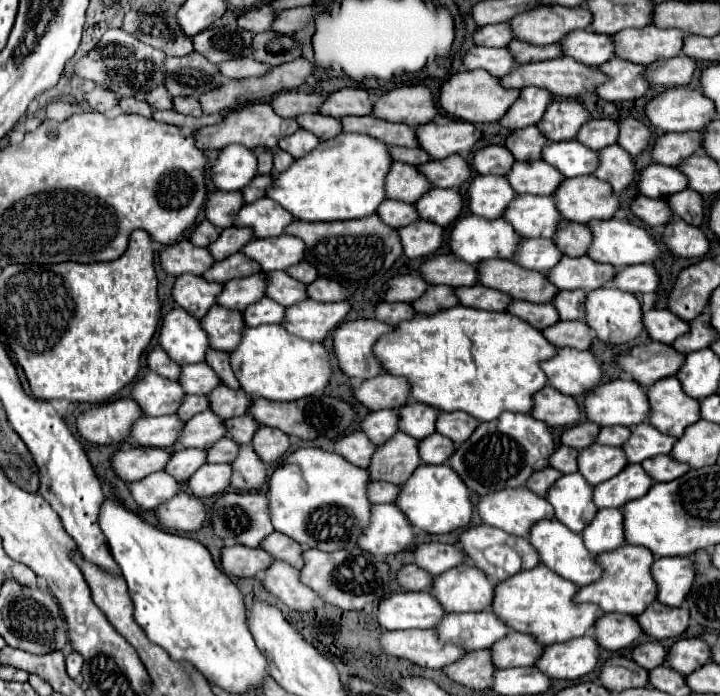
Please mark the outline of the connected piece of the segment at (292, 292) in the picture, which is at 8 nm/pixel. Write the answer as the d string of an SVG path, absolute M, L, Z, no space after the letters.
M269 271L267 275L267 291L265 295L277 301L283 307L299 303L299 299L307 299L305 285L289 277L285 271Z

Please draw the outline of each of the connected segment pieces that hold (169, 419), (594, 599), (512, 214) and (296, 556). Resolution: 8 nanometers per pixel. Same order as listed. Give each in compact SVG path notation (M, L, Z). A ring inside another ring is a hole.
M143 415L139 421L133 423L129 437L143 447L159 447L171 449L183 429L183 421L177 415L163 415L163 417L147 417Z
M623 545L623 547L619 547L619 551L611 551L607 555L597 555L595 561L599 563L599 567L603 567L603 575L595 583L581 587L575 595L575 603L595 603L605 613L613 611L613 613L639 615L645 611L645 607L649 603L655 601L657 585L651 577L653 555L651 555L651 551L647 551L647 547Z
M517 195L503 217L515 227L515 231L519 231L519 235L547 239L553 237L561 219L553 197L539 195Z
M277 531L271 533L267 539L263 539L263 543L259 547L263 551L267 551L277 561L285 561L285 563L289 563L295 569L303 567L299 543L295 543L291 537L283 535L283 533L277 533Z

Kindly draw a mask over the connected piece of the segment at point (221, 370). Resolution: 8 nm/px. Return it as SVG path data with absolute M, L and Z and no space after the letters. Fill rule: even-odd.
M209 349L205 363L209 363L209 365L217 371L217 375L219 375L219 379L221 379L223 385L227 385L227 387L231 387L231 389L237 389L237 387L239 387L239 383L235 381L233 371L231 371L231 367L229 367L229 355L227 355L227 353L219 353L219 351L215 351L215 349Z

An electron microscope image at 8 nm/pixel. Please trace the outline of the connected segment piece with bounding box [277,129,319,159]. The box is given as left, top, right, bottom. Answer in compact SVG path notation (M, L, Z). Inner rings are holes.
M301 129L301 131L295 131L295 135L289 135L287 139L279 141L277 147L287 151L289 155L293 155L295 159L299 159L299 157L307 155L309 151L313 151L317 145L319 145L319 139L313 133Z

